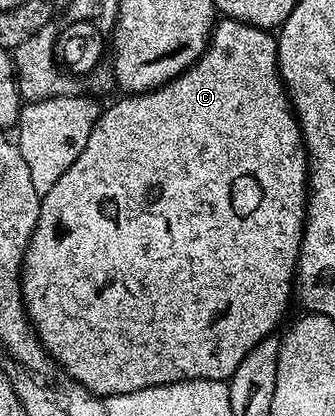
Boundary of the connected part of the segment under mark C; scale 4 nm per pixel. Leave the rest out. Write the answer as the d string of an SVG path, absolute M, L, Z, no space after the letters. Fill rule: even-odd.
M233 17L217 20L212 36L208 38L207 49L186 72L164 85L159 85L156 89L151 89L148 93L121 96L121 101L114 102L109 109L105 108L94 123L90 137L86 140L86 147L82 148L82 153L78 155L74 163L70 164L70 167L66 168L66 171L63 171L61 178L54 183L54 187L41 196L38 223L34 227L32 238L24 252L24 265L20 269L20 290L24 296L24 309L28 313L32 328L36 331L36 337L42 343L44 350L48 352L48 356L73 381L86 387L101 399L142 391L146 387L155 385L169 385L175 381L193 381L194 379L227 381L237 367L249 360L248 352L267 333L275 331L276 324L283 319L284 312L288 309L288 304L294 301L296 264L300 258L300 244L304 234L304 214L308 208L308 151L304 148L304 136L300 134L300 123L292 111L292 102L288 100L288 90L285 89L284 82L280 80L280 68L276 65L276 43L277 38L269 30L259 29L244 21L236 21Z

